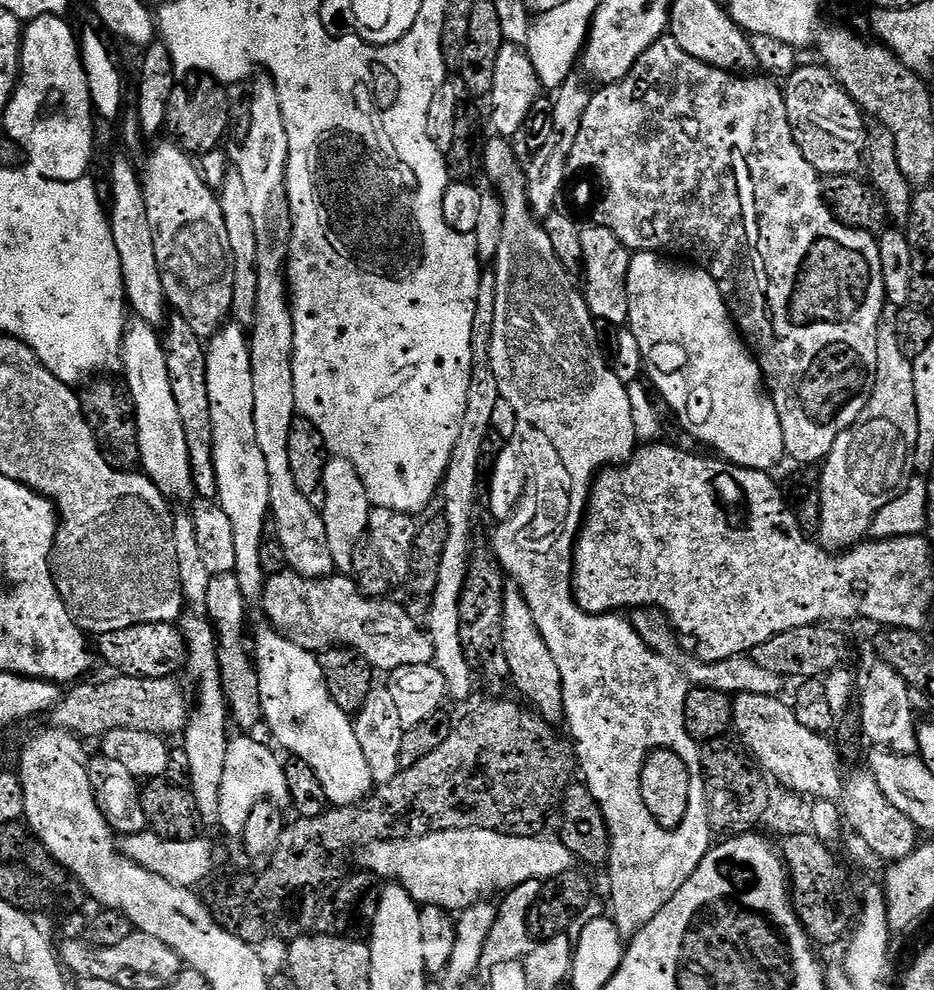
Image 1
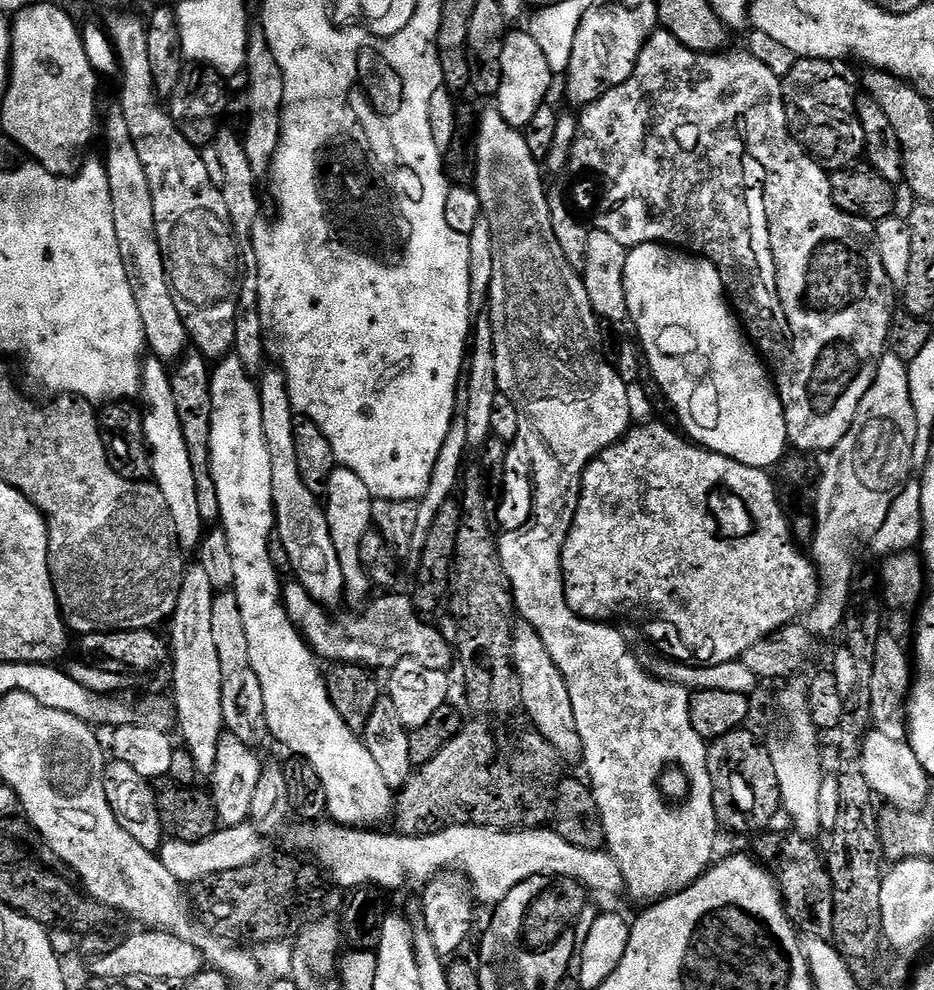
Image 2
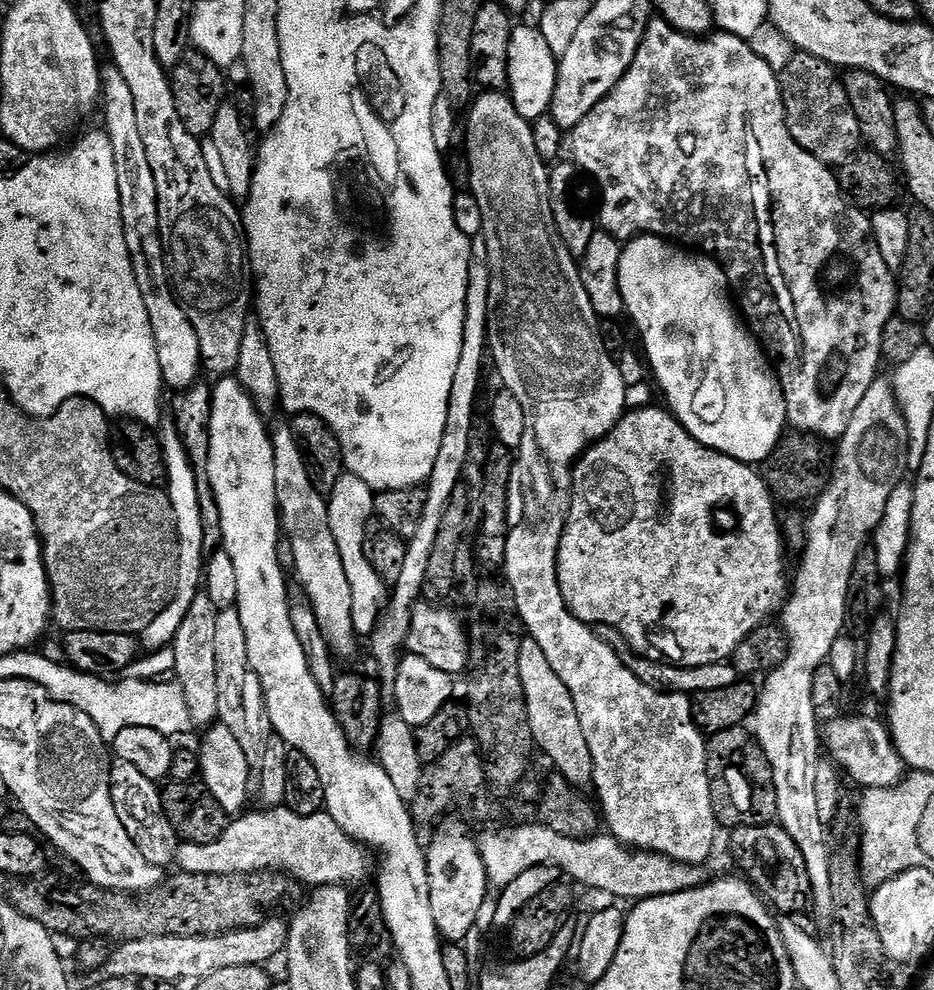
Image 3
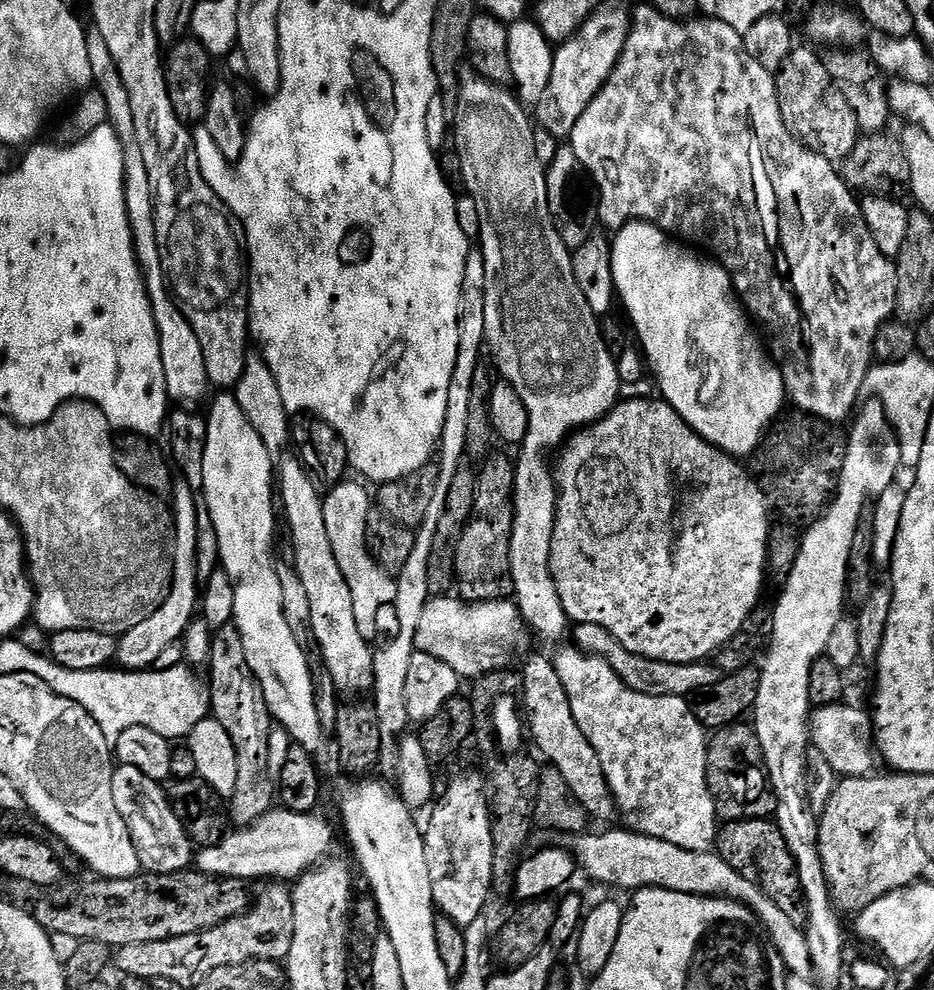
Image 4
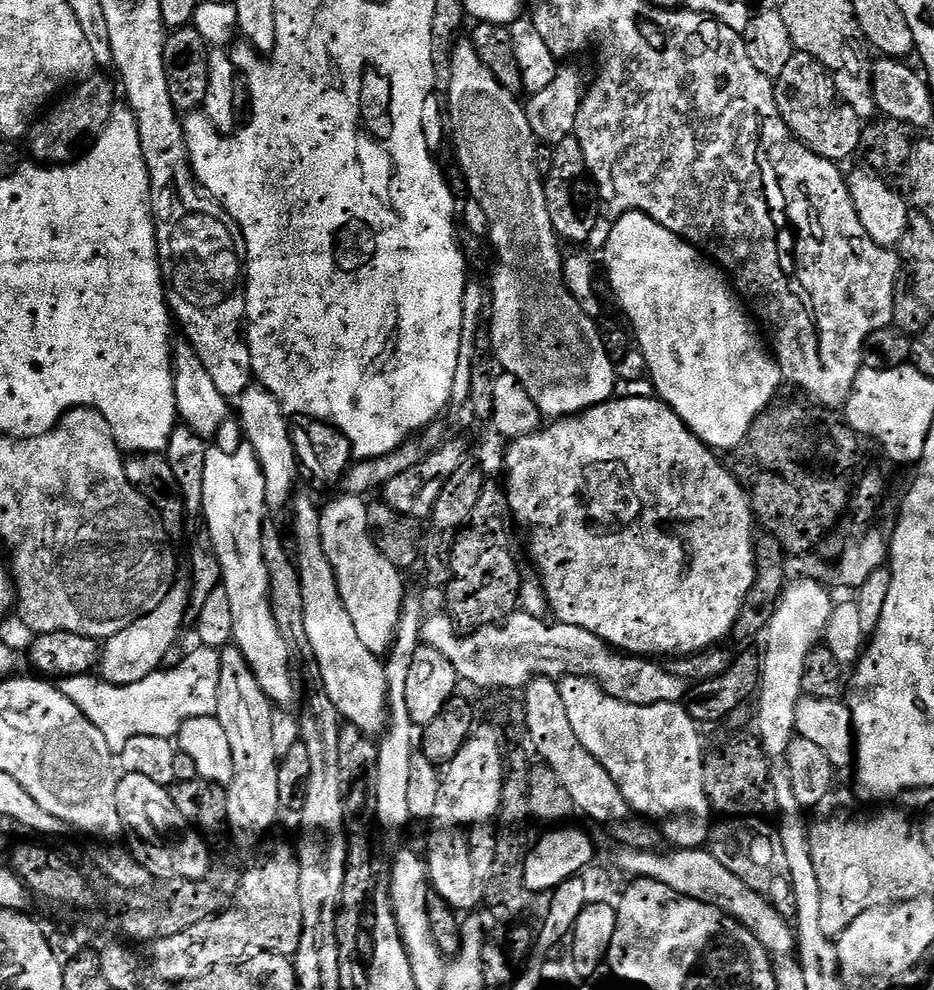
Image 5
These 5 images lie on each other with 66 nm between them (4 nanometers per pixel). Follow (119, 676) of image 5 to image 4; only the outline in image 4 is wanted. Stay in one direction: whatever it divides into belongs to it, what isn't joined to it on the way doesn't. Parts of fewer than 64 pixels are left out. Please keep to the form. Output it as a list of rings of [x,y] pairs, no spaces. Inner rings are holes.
[[[180,482],[175,485],[174,495],[170,500],[172,515],[176,522],[176,542],[172,549],[174,554],[172,589],[166,602],[162,602],[162,606],[158,606],[158,610],[154,610],[154,614],[150,614],[150,618],[146,618],[146,622],[134,626],[134,630],[125,632],[123,636],[119,637],[116,646],[116,660],[121,669],[142,672],[159,665],[163,661],[160,659],[175,644],[177,647],[183,641],[184,631],[192,625],[192,621],[197,615],[198,601],[202,596],[202,581],[196,565],[196,551],[198,550],[196,498],[197,493],[192,491],[188,483]]]

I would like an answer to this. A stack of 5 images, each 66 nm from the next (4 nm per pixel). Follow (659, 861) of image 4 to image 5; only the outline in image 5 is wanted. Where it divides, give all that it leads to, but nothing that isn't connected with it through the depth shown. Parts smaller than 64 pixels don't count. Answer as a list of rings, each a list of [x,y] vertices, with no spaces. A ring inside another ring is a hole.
[[[647,848],[619,849],[616,856],[616,864],[624,872],[629,872],[629,877],[642,880],[657,880],[664,886],[670,886],[672,890],[683,896],[694,898],[698,902],[706,902],[706,906],[714,906],[722,910],[726,915],[734,918],[746,930],[750,930],[762,942],[762,946],[769,954],[776,958],[788,958],[797,951],[797,933],[793,925],[762,894],[750,890],[738,874],[726,870],[714,854],[699,848],[676,848],[672,852],[649,850]]]

